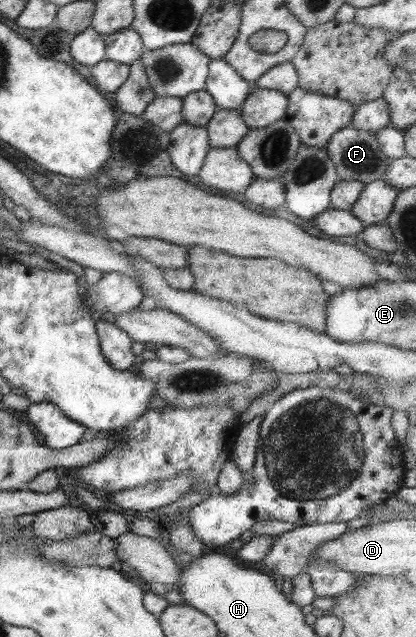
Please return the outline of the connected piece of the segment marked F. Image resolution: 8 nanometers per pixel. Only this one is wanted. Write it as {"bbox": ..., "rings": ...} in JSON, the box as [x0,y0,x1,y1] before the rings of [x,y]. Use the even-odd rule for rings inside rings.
{"bbox":[324,126,390,183],"rings":[[[350,126],[336,131],[324,147],[340,180],[371,183],[382,179],[390,159],[383,155],[373,132]]]}

